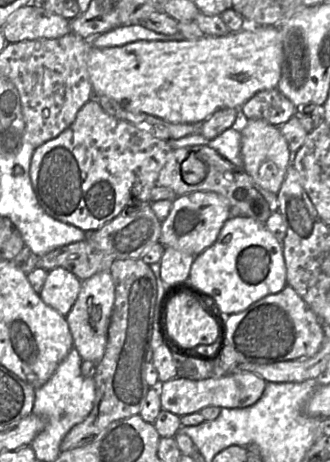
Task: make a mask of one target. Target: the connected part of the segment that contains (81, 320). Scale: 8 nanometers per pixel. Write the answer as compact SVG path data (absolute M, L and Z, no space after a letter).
M110 270L101 271L83 280L76 302L66 316L74 347L83 360L100 362L105 353L108 328L115 302L115 286Z

